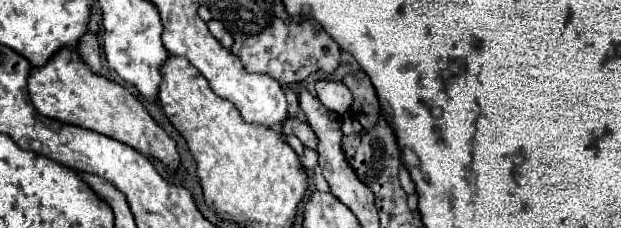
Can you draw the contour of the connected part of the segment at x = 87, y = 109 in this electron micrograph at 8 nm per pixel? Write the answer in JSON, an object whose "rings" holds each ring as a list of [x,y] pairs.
{"rings":[[[63,47],[43,67],[31,69],[29,95],[35,109],[49,119],[57,119],[61,123],[71,123],[113,137],[147,157],[157,157],[173,171],[179,167],[177,145],[163,131],[163,127],[153,121],[153,117],[123,85],[93,73],[73,47]]]}

